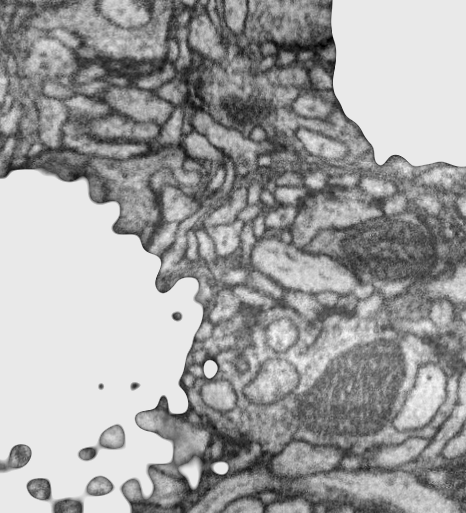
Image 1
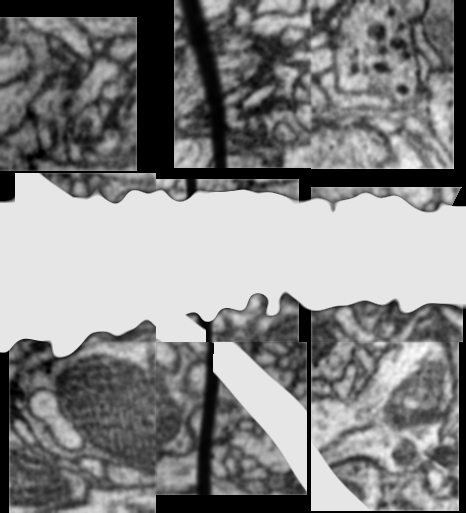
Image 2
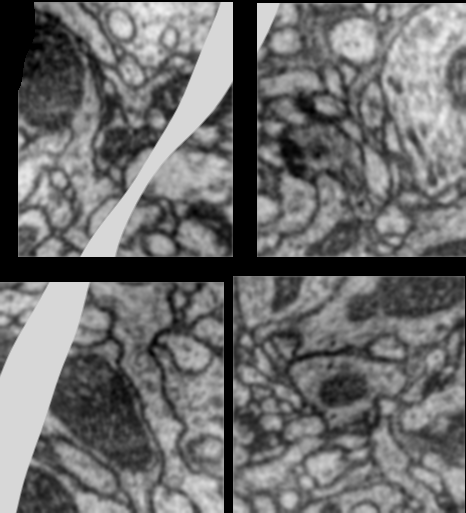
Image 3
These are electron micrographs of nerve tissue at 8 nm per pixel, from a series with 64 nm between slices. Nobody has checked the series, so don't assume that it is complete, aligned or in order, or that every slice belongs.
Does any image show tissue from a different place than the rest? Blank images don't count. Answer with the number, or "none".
none

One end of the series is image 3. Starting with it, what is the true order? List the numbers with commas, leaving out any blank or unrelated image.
3, 2, 1

